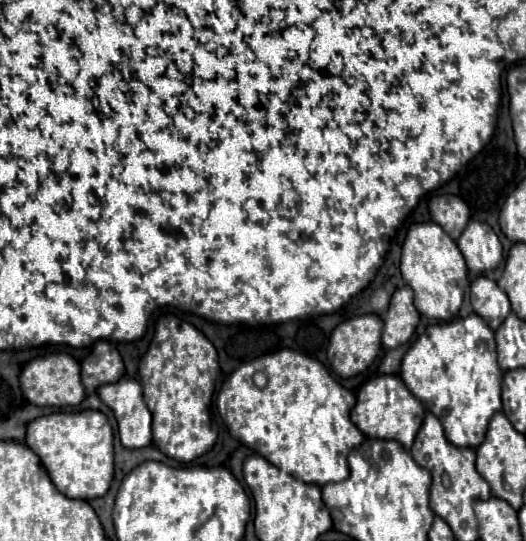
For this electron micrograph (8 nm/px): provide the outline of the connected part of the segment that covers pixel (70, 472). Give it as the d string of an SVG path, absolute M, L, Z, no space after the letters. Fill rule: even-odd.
M96 410L56 412L40 416L28 424L26 446L32 448L46 466L54 486L68 498L94 500L108 492L114 476L112 426L106 416Z

